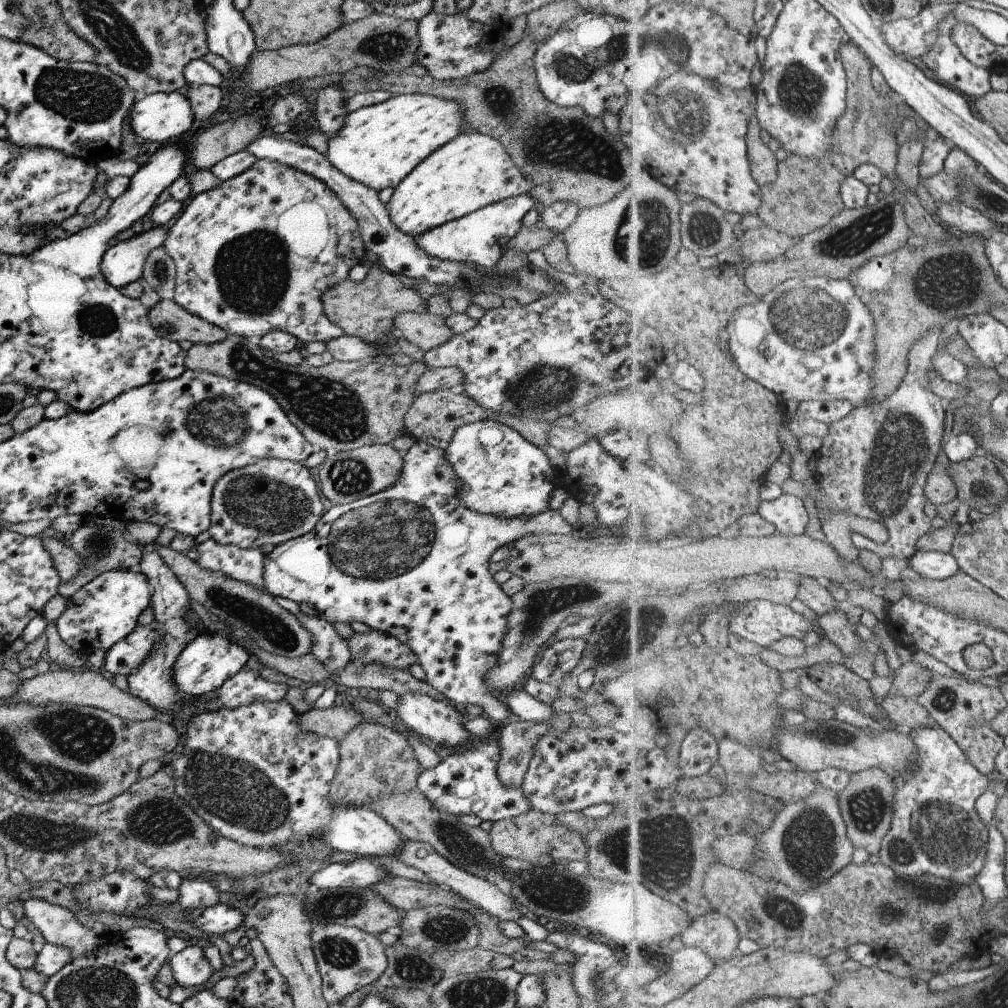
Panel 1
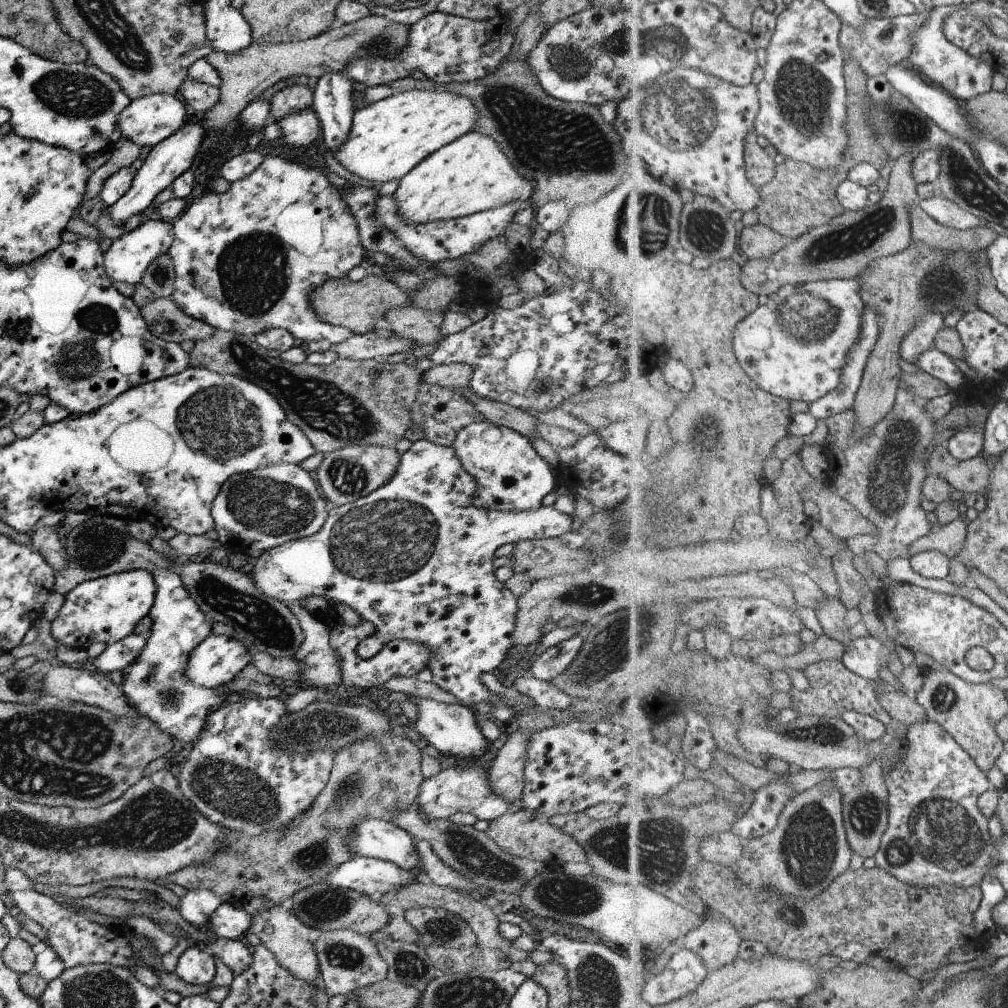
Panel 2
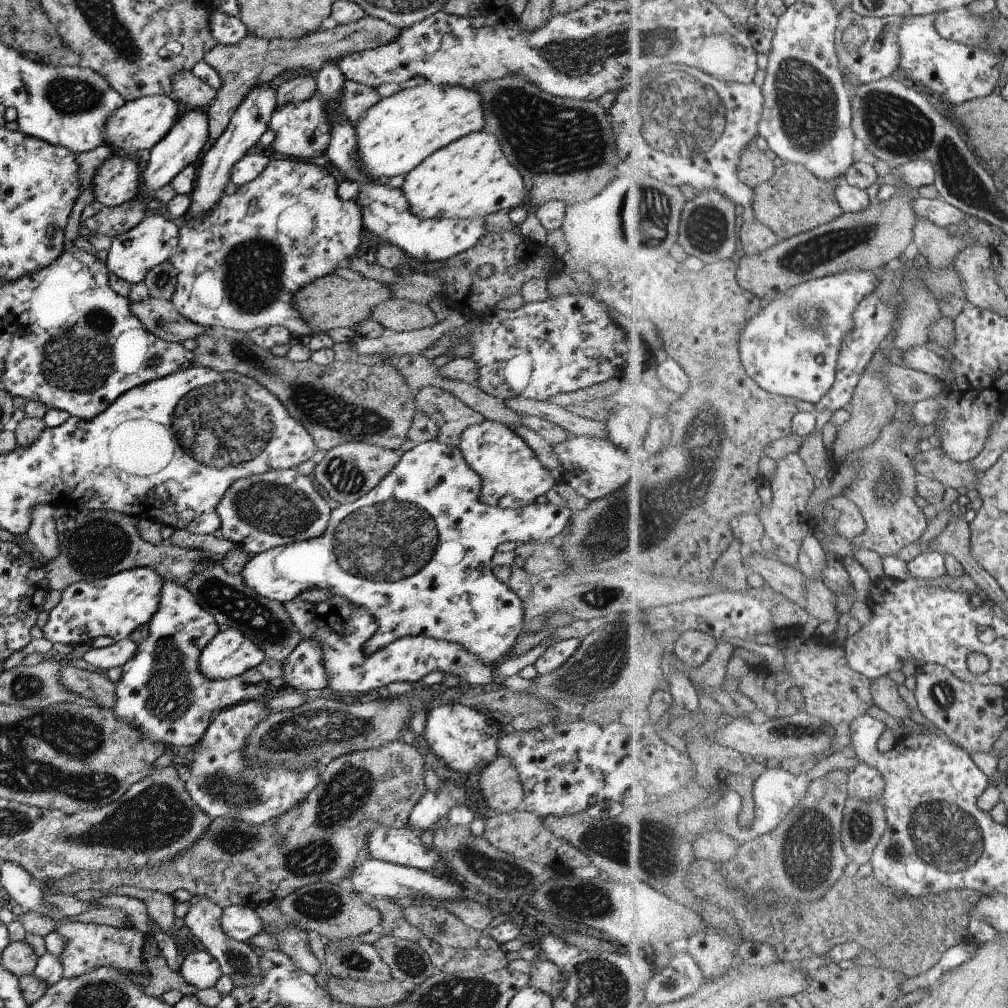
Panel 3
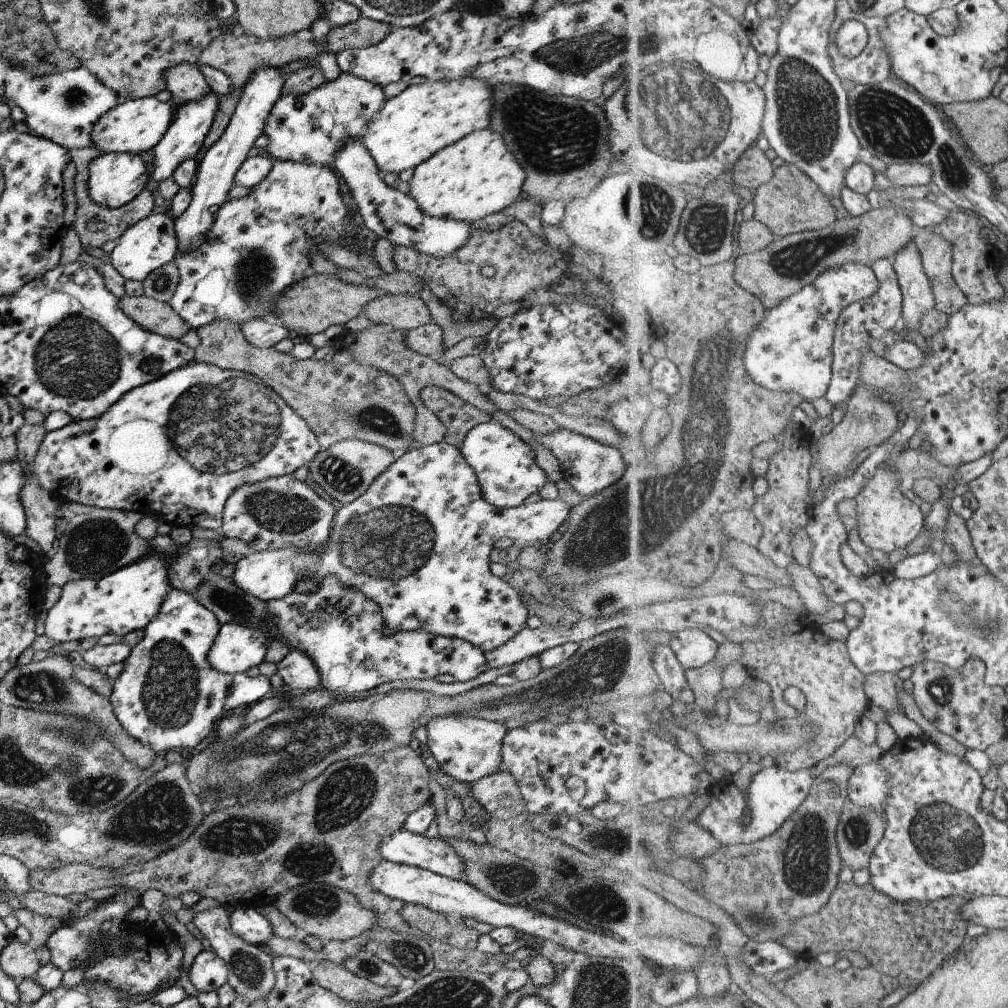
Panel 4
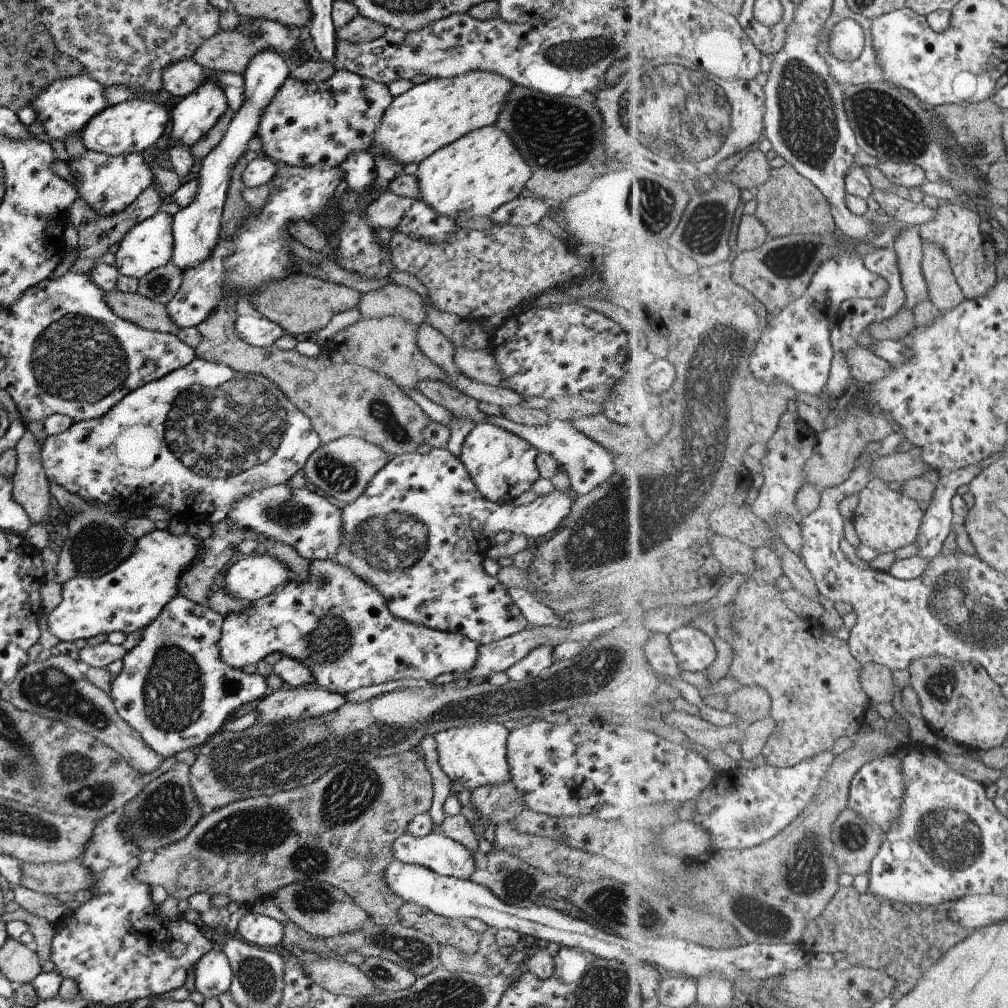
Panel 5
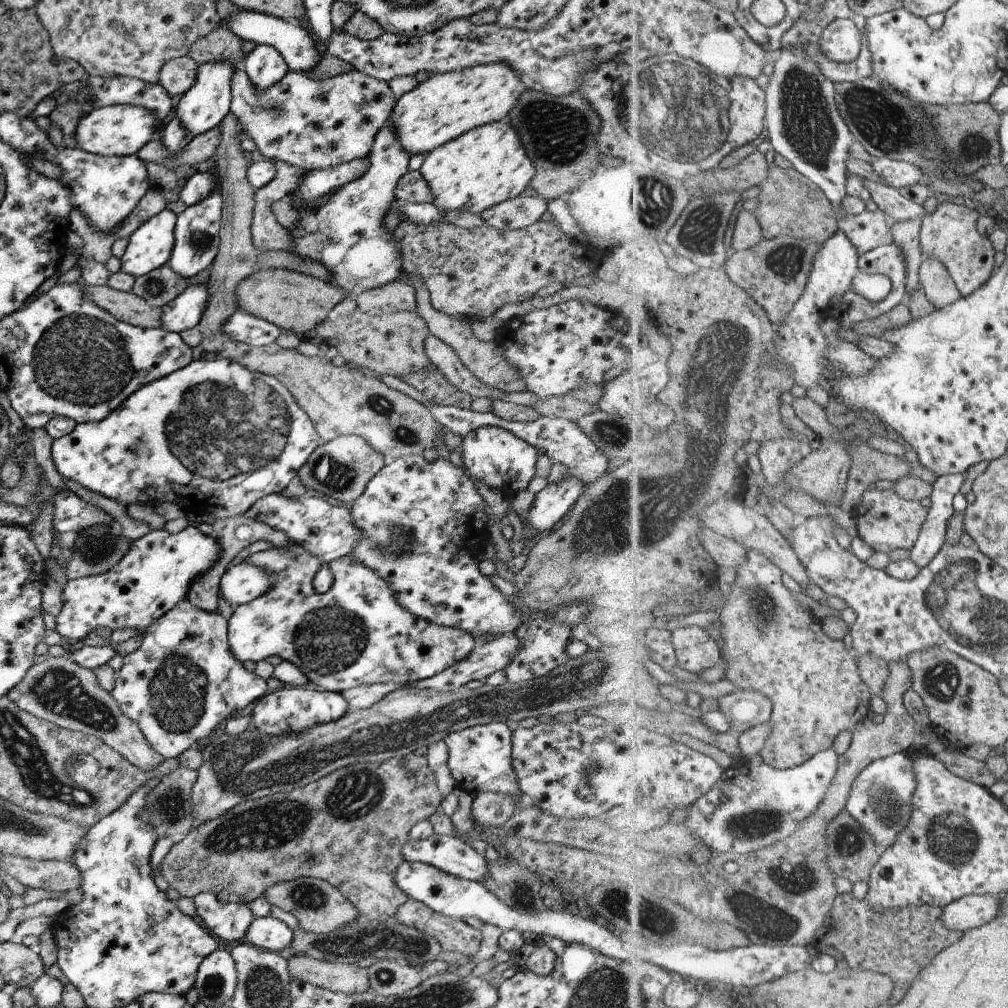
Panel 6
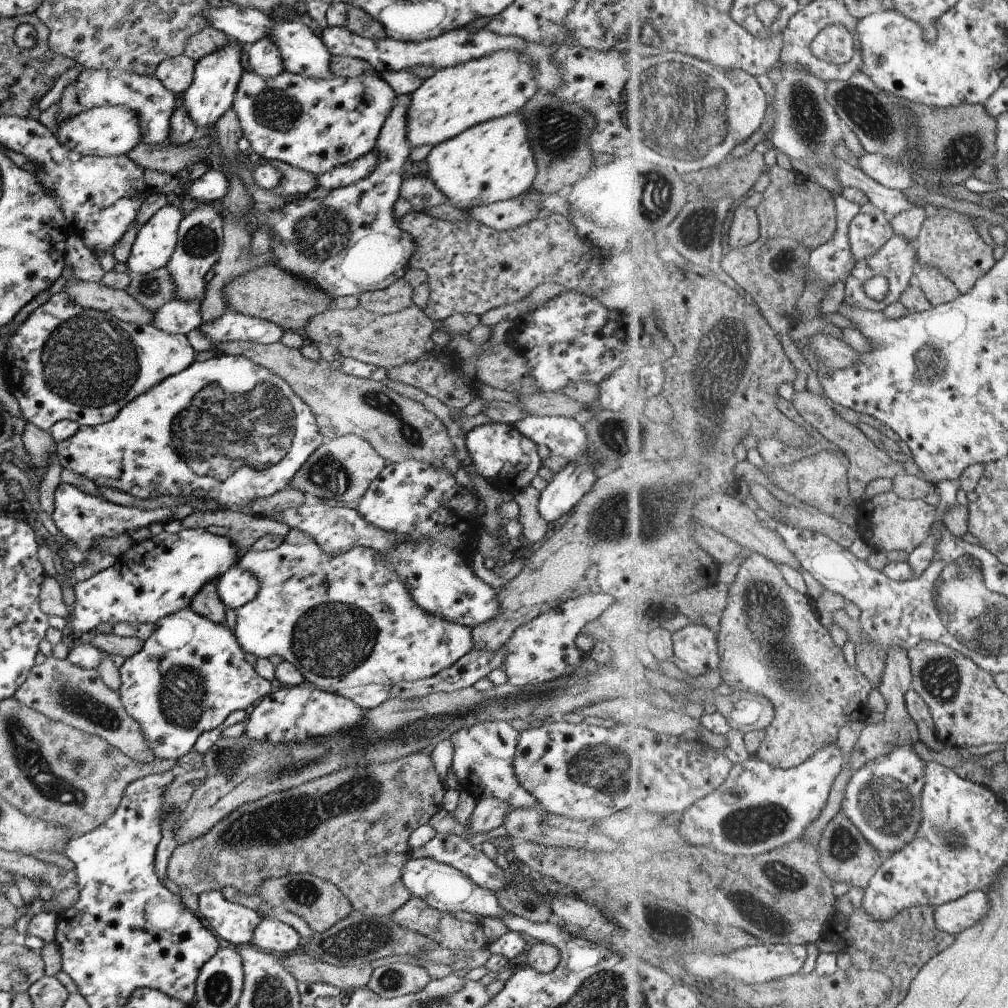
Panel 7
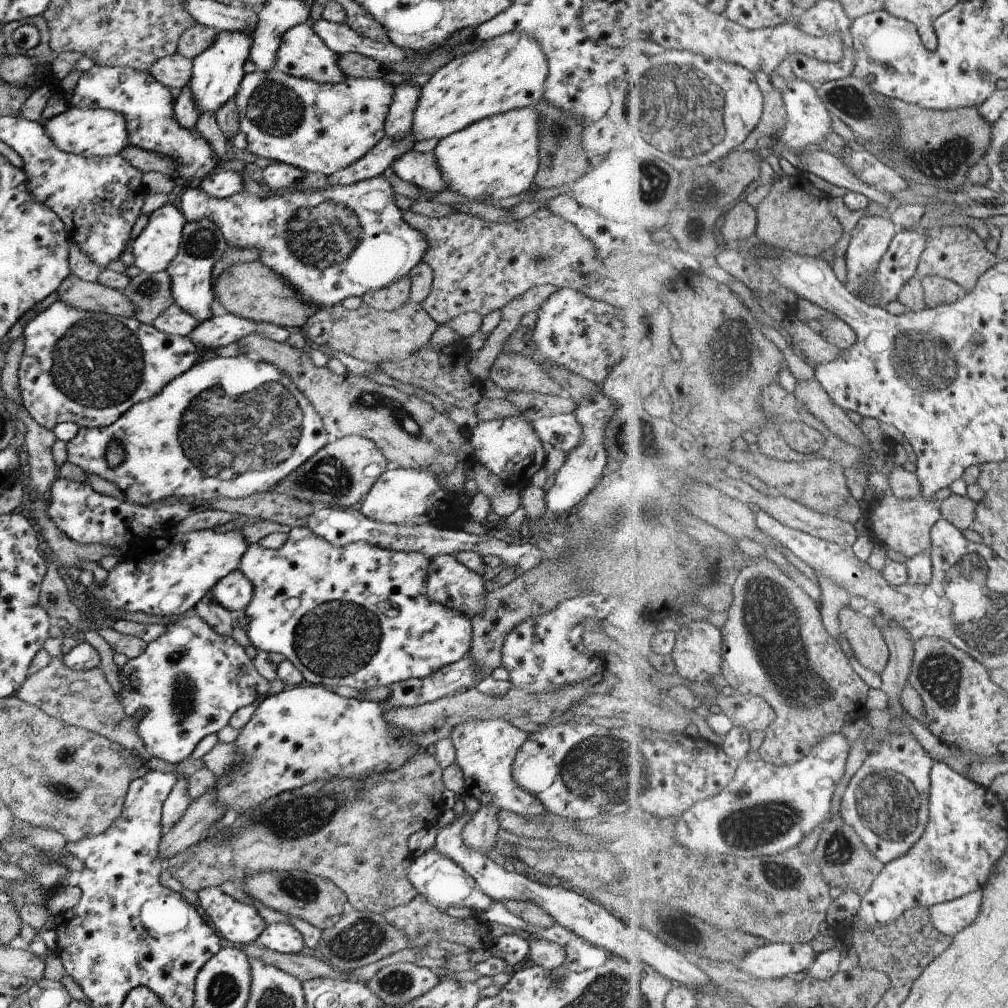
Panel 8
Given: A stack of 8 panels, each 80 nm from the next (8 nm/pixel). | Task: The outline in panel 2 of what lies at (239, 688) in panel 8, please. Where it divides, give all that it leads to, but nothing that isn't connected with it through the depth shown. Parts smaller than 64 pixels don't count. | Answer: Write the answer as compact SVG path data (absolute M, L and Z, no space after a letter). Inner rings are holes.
M165 569L151 574L156 591L147 616L150 629L141 652L122 670L122 681L117 690L126 698L131 714L148 718L160 731L181 744L193 744L203 730L206 714L225 704L231 693L223 691L222 686L207 689L194 685L185 676L190 652L212 634L212 619L200 612L197 603L182 585L178 571Z

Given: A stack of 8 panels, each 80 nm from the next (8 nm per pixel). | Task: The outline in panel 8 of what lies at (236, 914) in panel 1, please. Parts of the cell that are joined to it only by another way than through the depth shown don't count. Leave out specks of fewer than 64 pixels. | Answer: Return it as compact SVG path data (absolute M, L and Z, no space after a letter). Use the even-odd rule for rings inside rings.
M269 924L261 930L255 944L277 953L296 954L304 947L302 935L291 924Z

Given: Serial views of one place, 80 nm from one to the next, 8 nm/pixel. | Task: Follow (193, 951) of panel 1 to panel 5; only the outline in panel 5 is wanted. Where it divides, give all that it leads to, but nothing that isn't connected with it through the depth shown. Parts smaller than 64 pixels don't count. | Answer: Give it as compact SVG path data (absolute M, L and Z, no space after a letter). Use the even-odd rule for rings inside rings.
M211 949L206 952L193 967L194 990L199 992L203 998L218 998L220 994L227 993L232 979L229 963L225 953L221 950Z

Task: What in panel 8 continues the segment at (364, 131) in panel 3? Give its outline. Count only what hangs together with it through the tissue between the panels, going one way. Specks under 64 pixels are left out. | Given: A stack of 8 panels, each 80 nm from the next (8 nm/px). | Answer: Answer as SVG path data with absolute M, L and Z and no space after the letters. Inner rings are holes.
M509 32L509 34L501 34L501 36L488 39L477 50L465 56L452 58L420 87L417 105L412 113L410 133L413 136L413 142L430 138L439 140L483 118L534 106L542 99L547 72L545 56L533 38L519 34L519 32Z

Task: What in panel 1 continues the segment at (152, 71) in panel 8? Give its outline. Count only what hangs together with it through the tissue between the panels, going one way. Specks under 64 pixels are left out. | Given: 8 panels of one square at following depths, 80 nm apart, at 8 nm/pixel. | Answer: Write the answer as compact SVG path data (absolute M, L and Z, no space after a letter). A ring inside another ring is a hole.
M186 84L182 92L190 104L190 109L195 119L209 120L211 115L219 114L217 110L223 104L221 102L223 100L221 87Z

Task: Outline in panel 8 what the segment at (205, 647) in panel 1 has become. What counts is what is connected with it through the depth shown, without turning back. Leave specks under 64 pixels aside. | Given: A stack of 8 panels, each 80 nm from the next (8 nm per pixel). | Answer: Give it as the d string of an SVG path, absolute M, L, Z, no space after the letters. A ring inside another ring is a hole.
M290 528L286 534L287 539L283 546L277 549L267 549L253 543L247 546L247 550L241 559L237 569L251 582L253 594L247 606L243 608L243 614L248 622L243 626L245 636L249 644L255 650L281 654L300 674L304 682L308 685L339 687L347 686L362 690L366 687L387 686L398 681L405 681L409 678L425 678L433 672L437 672L449 664L458 662L470 650L471 624L465 614L459 614L457 610L449 610L447 606L435 604L425 598L423 594L423 582L425 582L425 570L429 564L429 557L425 557L419 552L401 552L393 550L383 550L383 548L373 546L367 542L353 542L345 547L329 546L323 538L317 538L309 528Z

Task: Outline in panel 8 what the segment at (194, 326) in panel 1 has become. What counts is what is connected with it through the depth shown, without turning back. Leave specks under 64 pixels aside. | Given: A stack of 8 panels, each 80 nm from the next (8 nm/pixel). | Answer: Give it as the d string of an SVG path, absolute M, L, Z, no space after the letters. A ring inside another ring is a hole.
M70 273L58 286L56 293L59 301L75 310L124 317L133 317L132 314L136 312L122 291L110 289L97 281L82 281Z

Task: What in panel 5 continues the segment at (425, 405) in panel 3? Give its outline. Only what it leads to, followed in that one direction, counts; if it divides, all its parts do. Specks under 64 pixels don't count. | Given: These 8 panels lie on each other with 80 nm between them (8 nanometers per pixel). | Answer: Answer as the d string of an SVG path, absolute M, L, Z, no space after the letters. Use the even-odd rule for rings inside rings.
M422 380L416 382L416 388L429 400L449 409L456 417L467 417L474 424L484 422L486 416L477 409L477 402L445 381Z

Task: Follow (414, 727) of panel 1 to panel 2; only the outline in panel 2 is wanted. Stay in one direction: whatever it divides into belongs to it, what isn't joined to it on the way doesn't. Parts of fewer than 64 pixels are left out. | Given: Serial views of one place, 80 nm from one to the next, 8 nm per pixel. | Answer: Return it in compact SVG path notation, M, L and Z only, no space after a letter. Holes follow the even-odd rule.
M423 699L417 704L417 720L414 722L417 732L421 738L431 747L432 751L439 754L459 756L462 759L479 759L488 750L491 744L481 735L477 727L479 716L470 707L457 702L445 704L435 702L433 699Z

